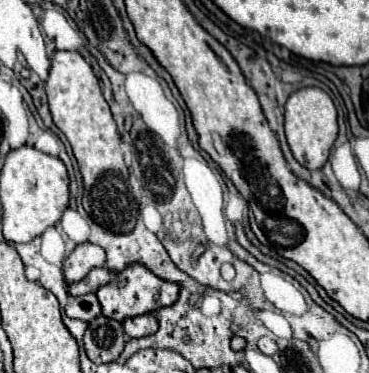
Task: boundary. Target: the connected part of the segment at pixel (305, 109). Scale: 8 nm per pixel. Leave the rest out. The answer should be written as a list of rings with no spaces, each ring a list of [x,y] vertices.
[[[300,88],[290,94],[284,118],[286,118],[286,138],[294,158],[310,170],[322,168],[338,136],[338,114],[332,98],[320,88]]]

